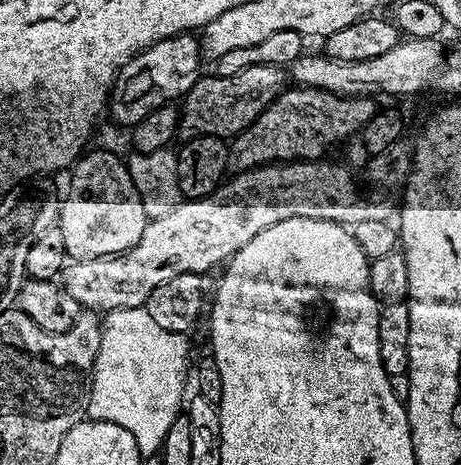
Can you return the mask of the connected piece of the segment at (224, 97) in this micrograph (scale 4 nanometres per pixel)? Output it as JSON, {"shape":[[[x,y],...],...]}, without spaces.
{"shape":[[[251,65],[231,77],[216,73],[207,75],[198,78],[197,84],[180,100],[179,135],[182,140],[193,139],[197,135],[218,135],[220,139],[232,140],[252,125],[259,113],[263,113],[269,103],[274,103],[287,87],[286,72],[267,65]]]}

